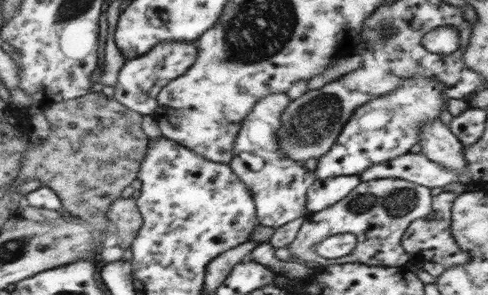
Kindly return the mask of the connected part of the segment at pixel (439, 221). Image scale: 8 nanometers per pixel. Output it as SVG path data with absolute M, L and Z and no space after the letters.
M449 191L433 196L432 213L425 219L412 221L401 238L404 250L410 254L410 262L435 278L438 278L451 266L461 265L470 260L470 255L459 249L450 233L451 208L457 196L454 192Z

